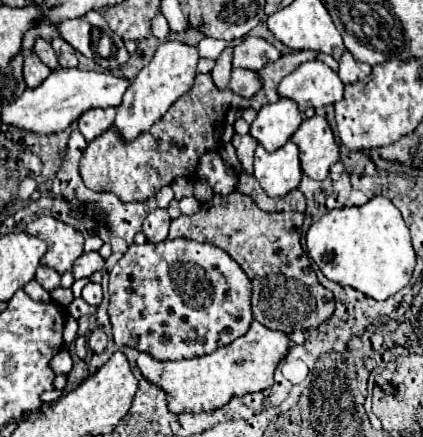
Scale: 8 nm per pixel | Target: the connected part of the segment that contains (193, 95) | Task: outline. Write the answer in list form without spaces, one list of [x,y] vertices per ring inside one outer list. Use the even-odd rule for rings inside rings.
[[[294,51],[290,55],[282,55],[276,63],[266,65],[258,71],[258,77],[262,81],[262,87],[256,95],[250,97],[250,101],[232,89],[220,91],[210,75],[198,75],[192,89],[180,97],[162,117],[162,121],[154,123],[150,131],[140,133],[132,141],[122,141],[120,133],[116,129],[104,131],[100,137],[88,143],[88,147],[82,153],[80,159],[80,175],[88,189],[94,191],[112,191],[118,195],[120,201],[146,201],[148,197],[156,195],[164,185],[170,185],[176,177],[188,177],[196,179],[196,169],[200,163],[200,157],[204,153],[216,151],[220,147],[220,129],[224,117],[218,117],[220,111],[226,111],[230,107],[238,109],[262,109],[266,103],[278,101],[278,85],[280,81],[294,71],[300,63],[316,59],[314,51]],[[268,83],[270,83],[270,97],[268,97]],[[214,93],[220,93],[220,103],[214,101]]]

